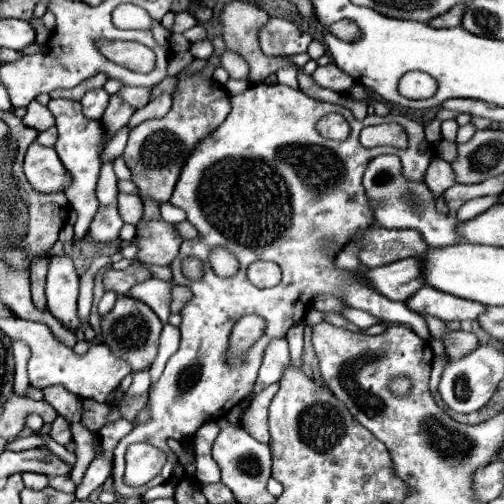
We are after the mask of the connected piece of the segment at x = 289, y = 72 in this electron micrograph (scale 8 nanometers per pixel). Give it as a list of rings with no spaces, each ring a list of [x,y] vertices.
[[[286,65],[282,69],[276,71],[276,77],[278,77],[278,83],[288,85],[294,89],[299,88],[299,83],[297,79],[297,67],[294,65]]]

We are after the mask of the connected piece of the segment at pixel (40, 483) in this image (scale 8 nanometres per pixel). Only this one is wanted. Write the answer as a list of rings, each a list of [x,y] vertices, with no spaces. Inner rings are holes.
[[[24,473],[22,479],[24,479],[24,485],[26,485],[28,489],[36,489],[36,491],[38,491],[38,489],[48,487],[48,477],[38,475],[38,473]]]

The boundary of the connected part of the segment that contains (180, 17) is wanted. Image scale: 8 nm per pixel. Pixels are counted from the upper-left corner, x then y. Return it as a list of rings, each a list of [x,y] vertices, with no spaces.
[[[182,11],[182,13],[178,13],[176,15],[176,21],[174,21],[174,33],[184,33],[186,29],[190,29],[190,27],[194,27],[196,25],[196,19],[190,15],[190,13],[186,13],[186,11]]]

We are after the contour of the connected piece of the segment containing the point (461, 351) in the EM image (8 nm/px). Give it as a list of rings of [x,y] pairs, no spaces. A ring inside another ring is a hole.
[[[454,331],[448,339],[448,349],[446,353],[452,359],[460,359],[466,357],[468,351],[474,351],[478,347],[478,339],[474,333],[466,333],[466,331]]]

